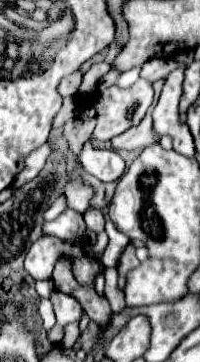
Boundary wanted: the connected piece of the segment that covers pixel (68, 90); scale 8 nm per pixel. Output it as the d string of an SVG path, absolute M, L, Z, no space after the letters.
M75 72L75 74L67 76L67 78L63 78L61 84L59 84L59 94L61 94L63 98L75 96L75 90L79 88L79 78L81 78L81 72Z

